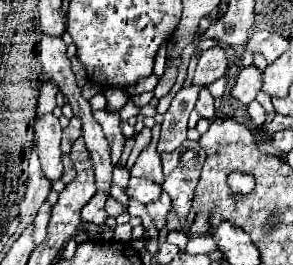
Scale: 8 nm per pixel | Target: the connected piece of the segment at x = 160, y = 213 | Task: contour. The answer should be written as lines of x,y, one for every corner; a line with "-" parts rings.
162,192
158,200
146,204
146,210
148,210
150,218
154,220
156,230
162,230
162,228
166,226
166,214
170,212
170,208
172,208
172,206
170,206
170,196
168,196
166,192

